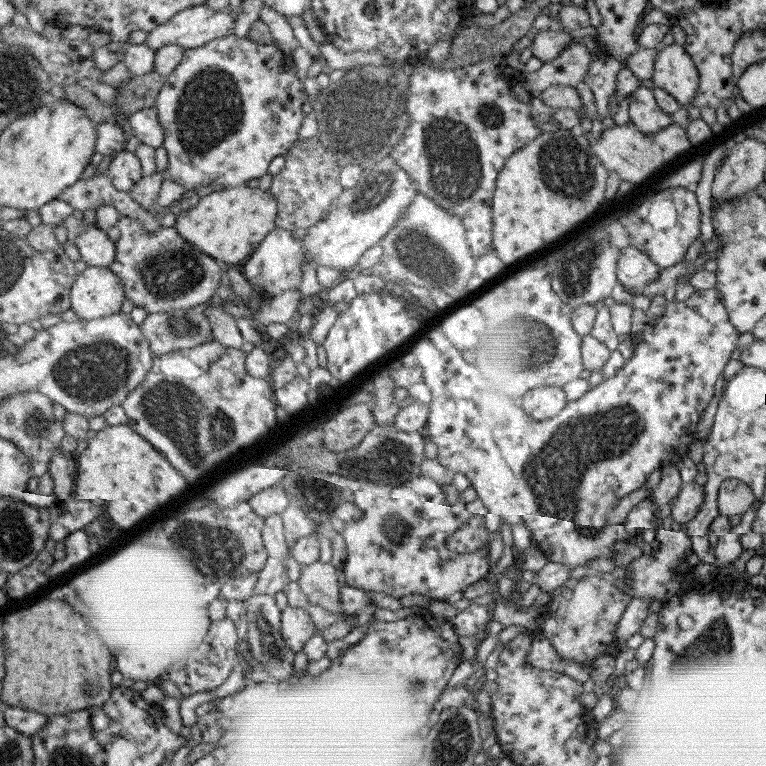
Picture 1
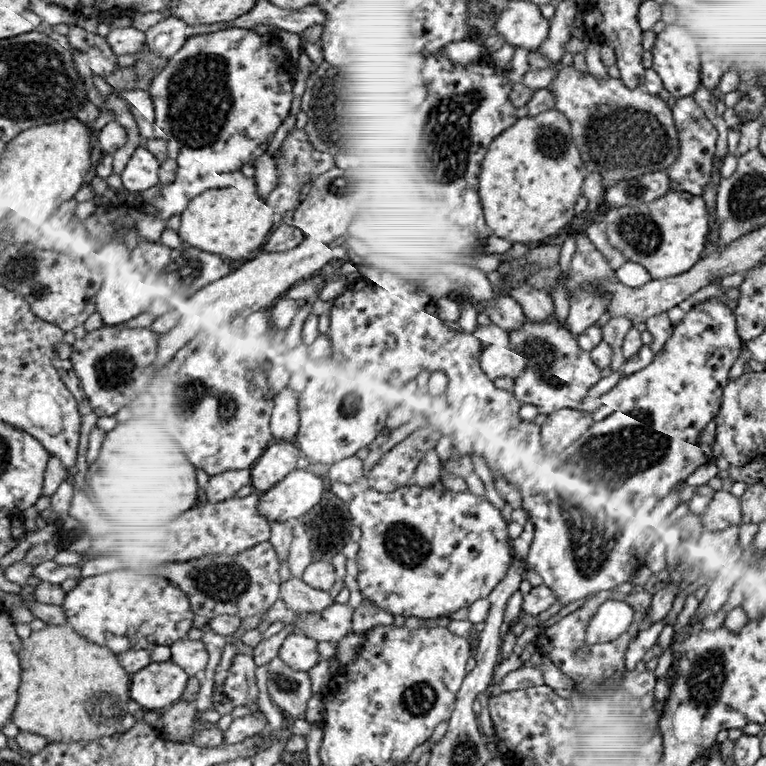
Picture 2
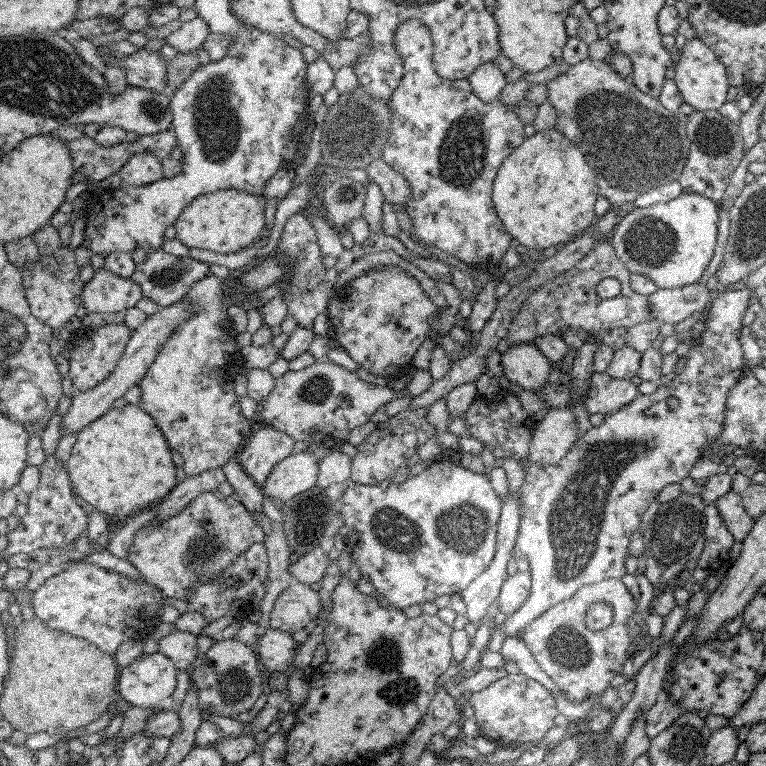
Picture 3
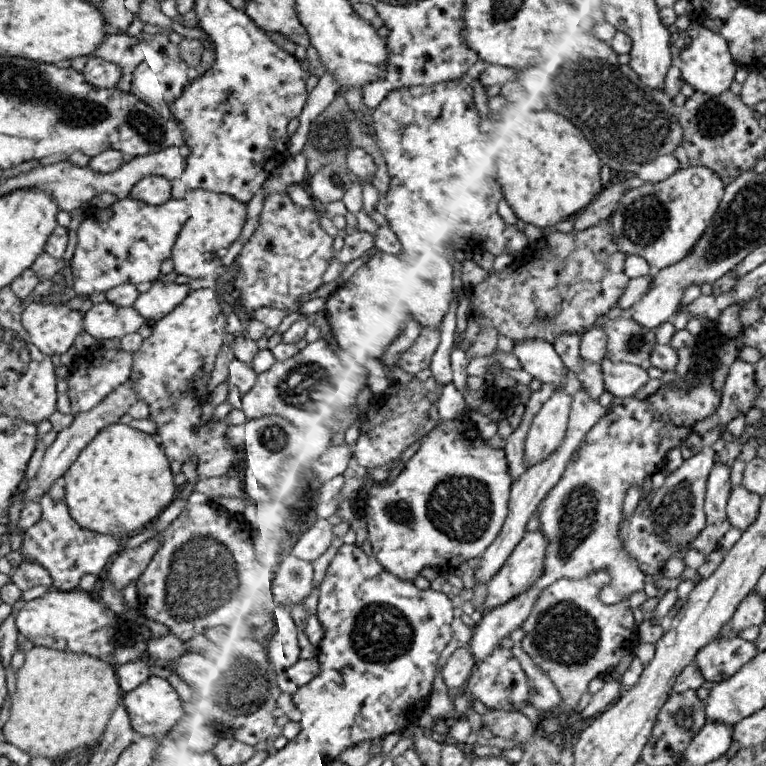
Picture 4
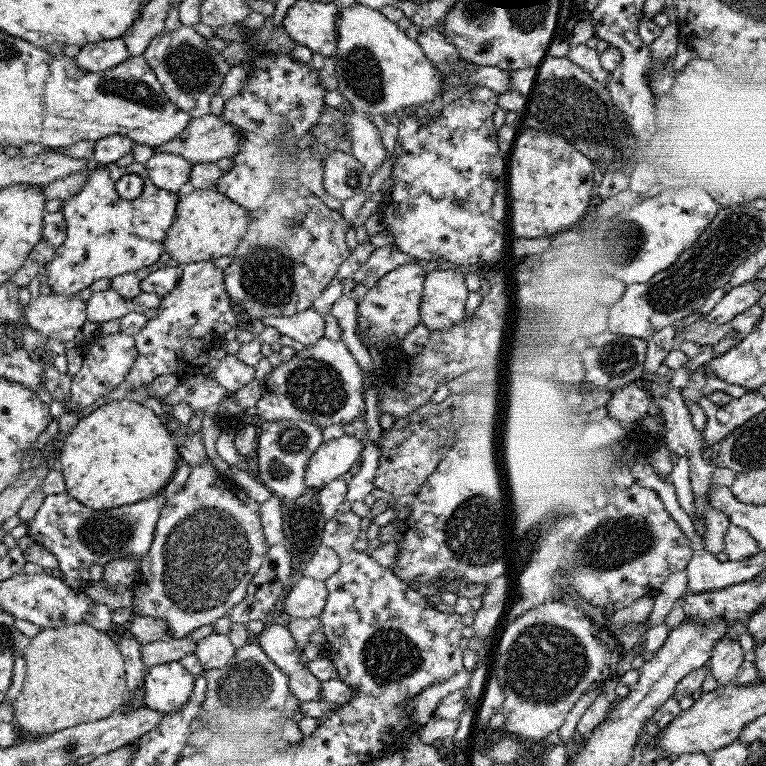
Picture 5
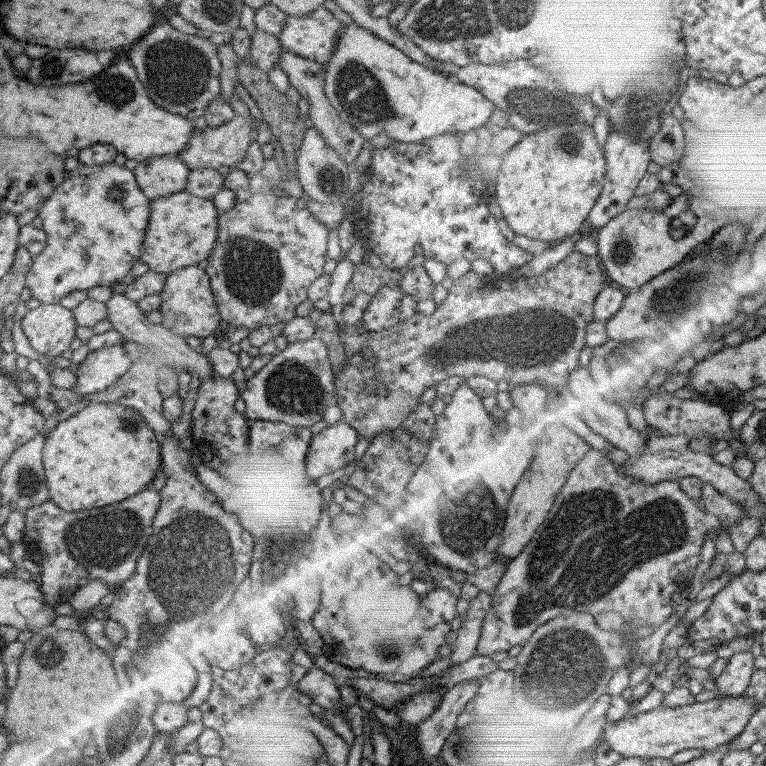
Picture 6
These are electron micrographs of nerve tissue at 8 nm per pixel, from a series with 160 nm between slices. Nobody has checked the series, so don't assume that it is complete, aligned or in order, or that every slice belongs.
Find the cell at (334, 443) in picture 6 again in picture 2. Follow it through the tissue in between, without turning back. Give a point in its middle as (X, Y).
(302, 492)

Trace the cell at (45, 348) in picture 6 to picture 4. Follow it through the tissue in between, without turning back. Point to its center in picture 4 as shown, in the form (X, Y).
(53, 327)

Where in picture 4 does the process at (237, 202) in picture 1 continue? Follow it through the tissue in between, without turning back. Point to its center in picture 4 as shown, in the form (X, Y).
(203, 222)

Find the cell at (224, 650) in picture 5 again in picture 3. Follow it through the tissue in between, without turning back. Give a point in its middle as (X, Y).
(183, 648)

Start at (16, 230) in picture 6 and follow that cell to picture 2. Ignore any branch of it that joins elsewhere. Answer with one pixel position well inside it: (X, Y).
(44, 166)

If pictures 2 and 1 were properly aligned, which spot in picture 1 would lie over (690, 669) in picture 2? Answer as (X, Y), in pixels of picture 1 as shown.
(688, 657)

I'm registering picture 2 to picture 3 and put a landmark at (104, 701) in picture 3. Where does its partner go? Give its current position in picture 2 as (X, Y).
(120, 711)

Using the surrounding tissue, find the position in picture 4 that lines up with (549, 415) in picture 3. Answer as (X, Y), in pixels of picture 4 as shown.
(550, 394)

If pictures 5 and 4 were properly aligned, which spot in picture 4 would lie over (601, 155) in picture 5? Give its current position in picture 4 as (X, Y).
(613, 135)

